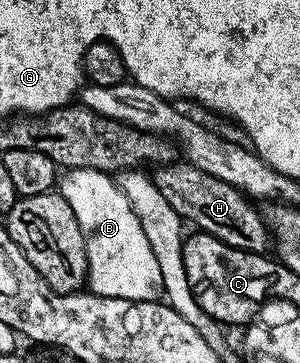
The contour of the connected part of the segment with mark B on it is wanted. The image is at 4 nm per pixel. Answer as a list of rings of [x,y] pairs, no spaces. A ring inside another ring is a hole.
[[[71,168],[60,173],[59,191],[71,206],[71,210],[75,210],[79,230],[85,239],[89,271],[88,291],[94,296],[157,300],[163,293],[163,274],[159,274],[159,261],[151,250],[151,242],[147,242],[147,234],[143,234],[143,226],[139,226],[139,218],[135,218],[135,210],[131,210],[127,198],[121,192],[118,181],[110,173],[100,172],[94,168]]]

